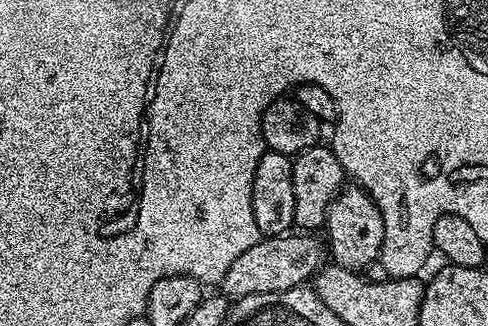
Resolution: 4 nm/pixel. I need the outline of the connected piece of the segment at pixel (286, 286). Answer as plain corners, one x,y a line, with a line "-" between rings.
291,232
280,237
263,237
248,252
232,260
232,268
224,272
220,290
230,300
248,296
266,295
268,292
288,291
305,285
320,270
326,260
326,248
306,232

